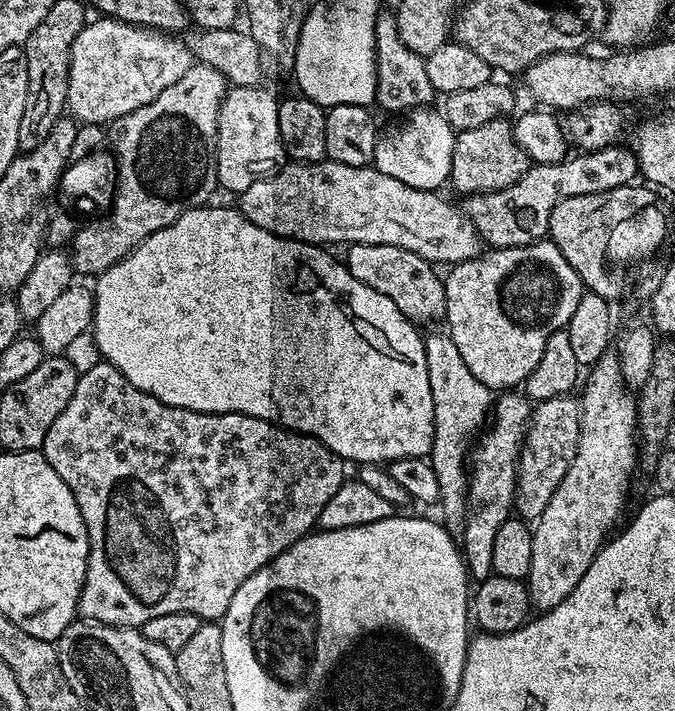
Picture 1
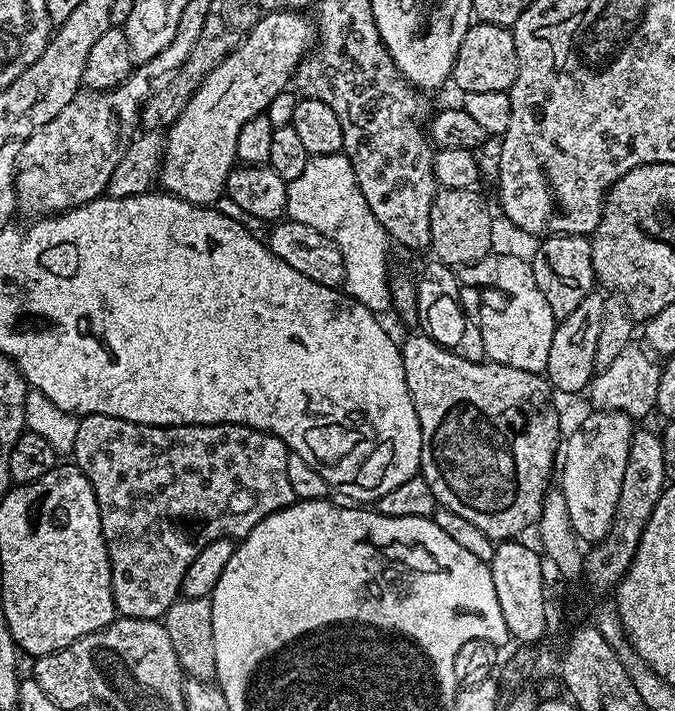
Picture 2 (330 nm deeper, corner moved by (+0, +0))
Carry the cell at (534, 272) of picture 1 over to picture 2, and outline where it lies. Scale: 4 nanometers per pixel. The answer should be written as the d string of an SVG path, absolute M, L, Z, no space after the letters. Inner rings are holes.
M431 262L424 268L420 280L415 281L416 310L415 319L420 319L423 331L434 343L440 344L448 352L458 354L467 360L484 360L484 347L479 323L468 321L464 308L460 305L462 284L457 273L447 264Z

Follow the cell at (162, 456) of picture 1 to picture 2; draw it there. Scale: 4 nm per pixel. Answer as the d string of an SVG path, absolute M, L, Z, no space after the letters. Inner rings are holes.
M94 414L80 420L78 438L74 438L74 446L70 453L80 473L88 479L94 490L94 498L98 502L98 514L102 518L102 534L108 547L108 561L112 571L112 593L116 603L116 611L121 617L129 620L160 620L165 610L180 596L182 574L198 558L201 550L206 550L210 542L215 540L231 540L239 542L262 518L296 503L296 495L290 486L290 478L286 474L286 462L289 451L285 444L271 432L259 432L257 428L247 428L245 424L139 424L122 418L114 418L106 414Z

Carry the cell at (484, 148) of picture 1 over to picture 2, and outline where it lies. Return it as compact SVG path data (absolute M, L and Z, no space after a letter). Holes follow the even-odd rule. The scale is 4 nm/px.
M440 188L430 206L431 251L436 252L435 259L449 266L476 264L493 251L492 216L479 196L479 191L471 188L454 190Z

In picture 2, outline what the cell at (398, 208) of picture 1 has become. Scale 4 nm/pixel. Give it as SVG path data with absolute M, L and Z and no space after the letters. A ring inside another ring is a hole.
M491 252L478 263L465 265L458 278L465 289L489 288L501 296L500 308L490 309L488 316L478 320L485 357L493 364L514 366L514 370L543 373L548 367L550 338L554 338L558 317L538 289L531 263L516 254Z

